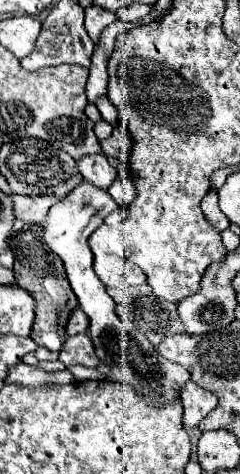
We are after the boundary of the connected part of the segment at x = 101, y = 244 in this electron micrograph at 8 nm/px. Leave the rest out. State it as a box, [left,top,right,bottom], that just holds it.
[89,206,147,292]

